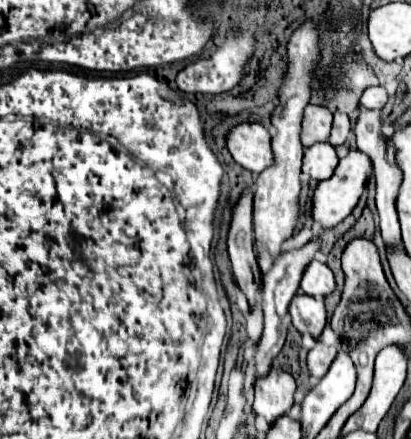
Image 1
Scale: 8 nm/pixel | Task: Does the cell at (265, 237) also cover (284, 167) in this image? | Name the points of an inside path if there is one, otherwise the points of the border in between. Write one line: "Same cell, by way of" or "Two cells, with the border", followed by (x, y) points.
Same cell, by way of (276, 203)

